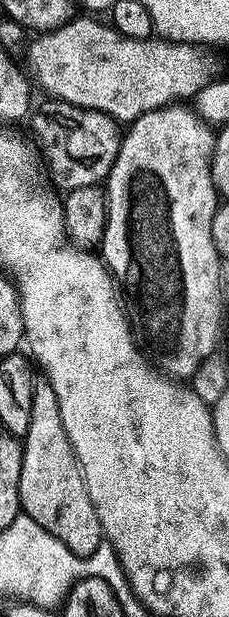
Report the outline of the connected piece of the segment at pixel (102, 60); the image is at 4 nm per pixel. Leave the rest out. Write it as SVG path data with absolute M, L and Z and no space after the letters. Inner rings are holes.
M73 16L64 25L39 35L27 42L28 65L26 69L34 78L35 84L45 89L49 98L65 101L83 109L102 111L110 115L118 123L137 121L142 115L152 113L156 109L164 109L167 105L195 98L202 87L210 80L208 65L200 58L201 50L194 45L183 45L181 41L165 41L153 35L146 39L130 39L112 28L111 24L95 21L95 16Z

